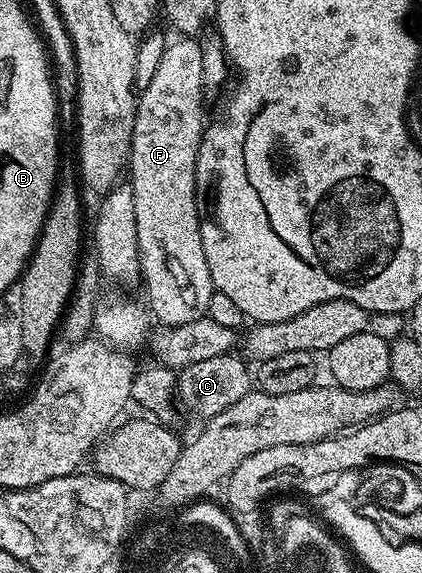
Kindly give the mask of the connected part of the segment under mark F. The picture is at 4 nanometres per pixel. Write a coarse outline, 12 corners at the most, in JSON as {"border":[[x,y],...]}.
{"border":[[171,40],[128,158],[141,284],[162,327],[216,292],[198,222],[202,47]]}

